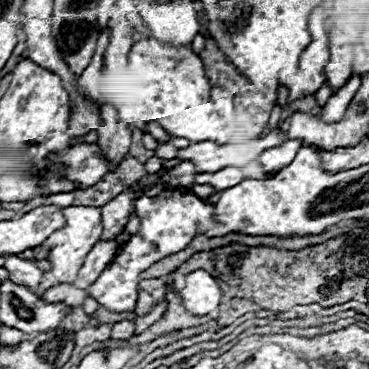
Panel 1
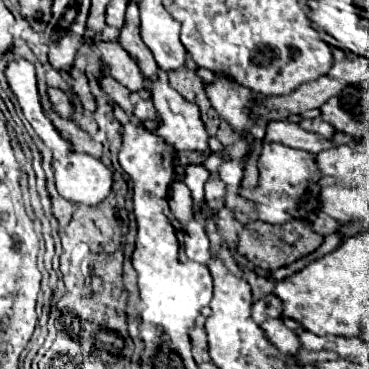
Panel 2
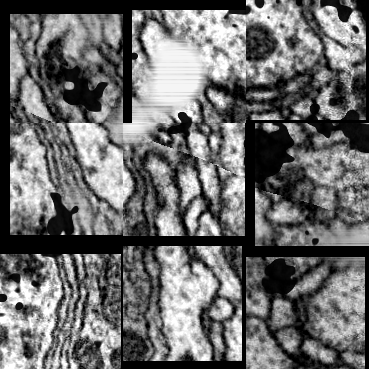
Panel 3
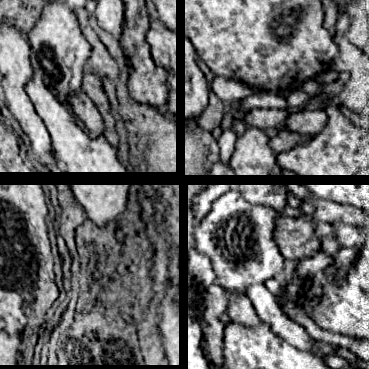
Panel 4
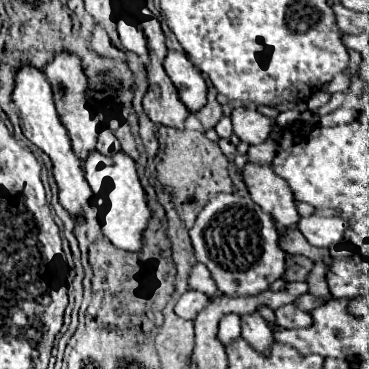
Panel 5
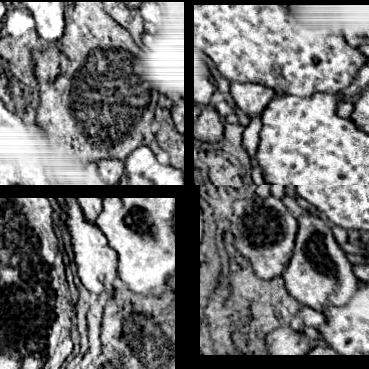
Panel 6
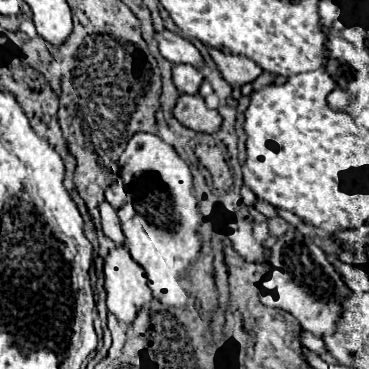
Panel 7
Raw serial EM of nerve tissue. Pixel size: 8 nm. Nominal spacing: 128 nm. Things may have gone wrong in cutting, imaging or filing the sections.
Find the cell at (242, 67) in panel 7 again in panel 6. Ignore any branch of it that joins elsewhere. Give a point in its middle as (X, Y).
(251, 99)

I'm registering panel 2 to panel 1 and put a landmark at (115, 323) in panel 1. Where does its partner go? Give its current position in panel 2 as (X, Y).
(50, 90)

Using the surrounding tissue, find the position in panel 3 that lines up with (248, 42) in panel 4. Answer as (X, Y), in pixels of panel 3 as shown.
(245, 57)

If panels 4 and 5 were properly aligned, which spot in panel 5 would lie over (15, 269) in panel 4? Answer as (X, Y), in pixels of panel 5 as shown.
(21, 274)

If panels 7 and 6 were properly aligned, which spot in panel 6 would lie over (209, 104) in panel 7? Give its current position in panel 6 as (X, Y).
(224, 119)

